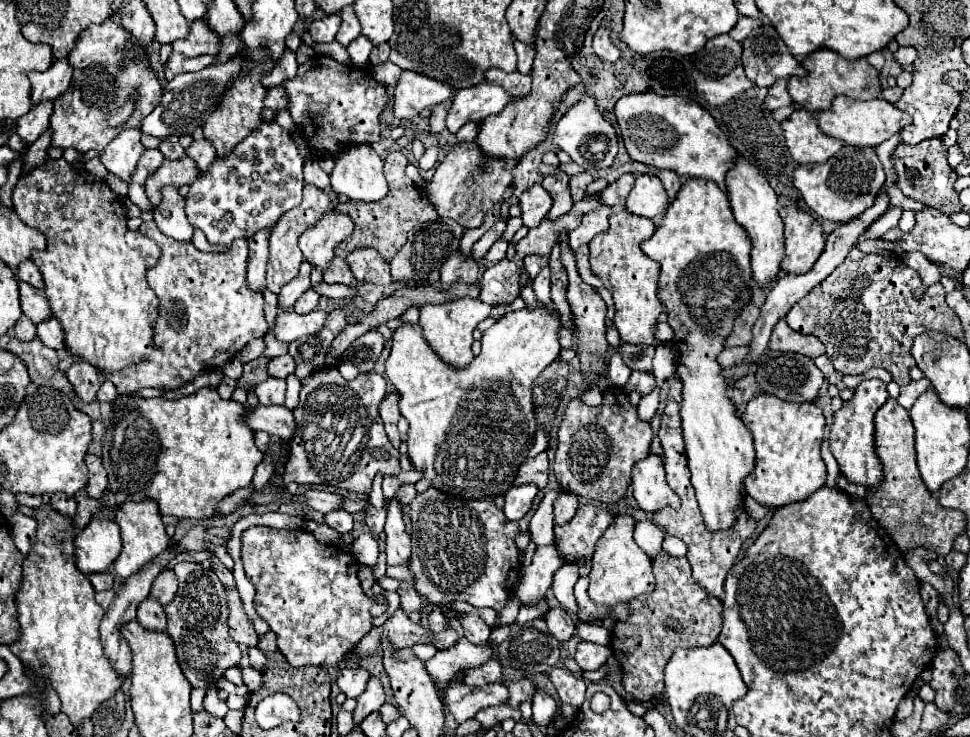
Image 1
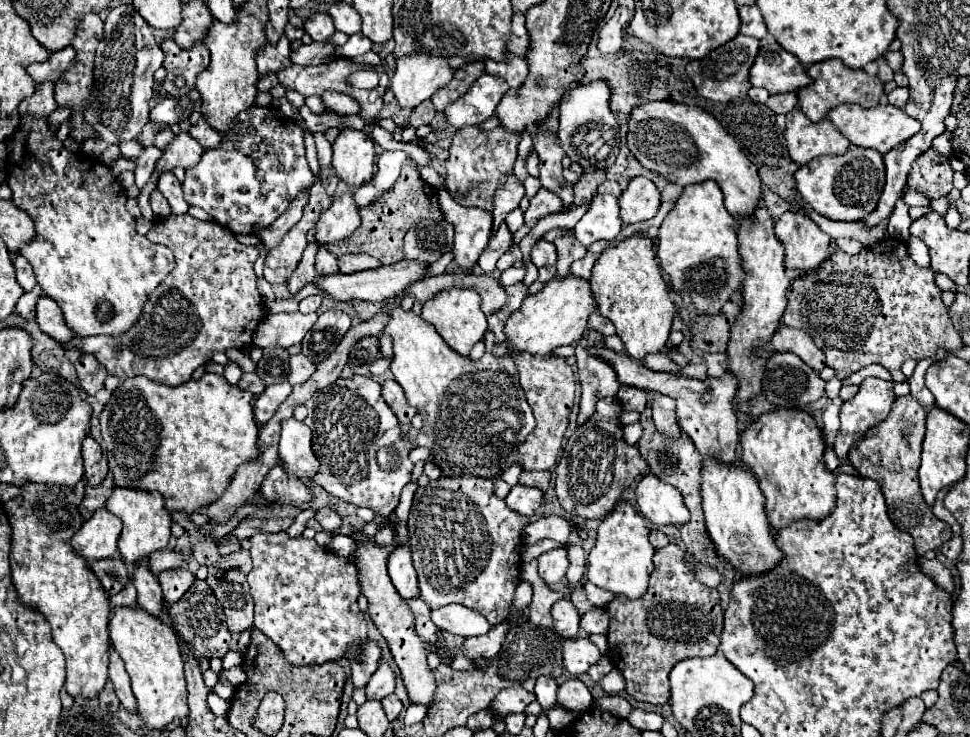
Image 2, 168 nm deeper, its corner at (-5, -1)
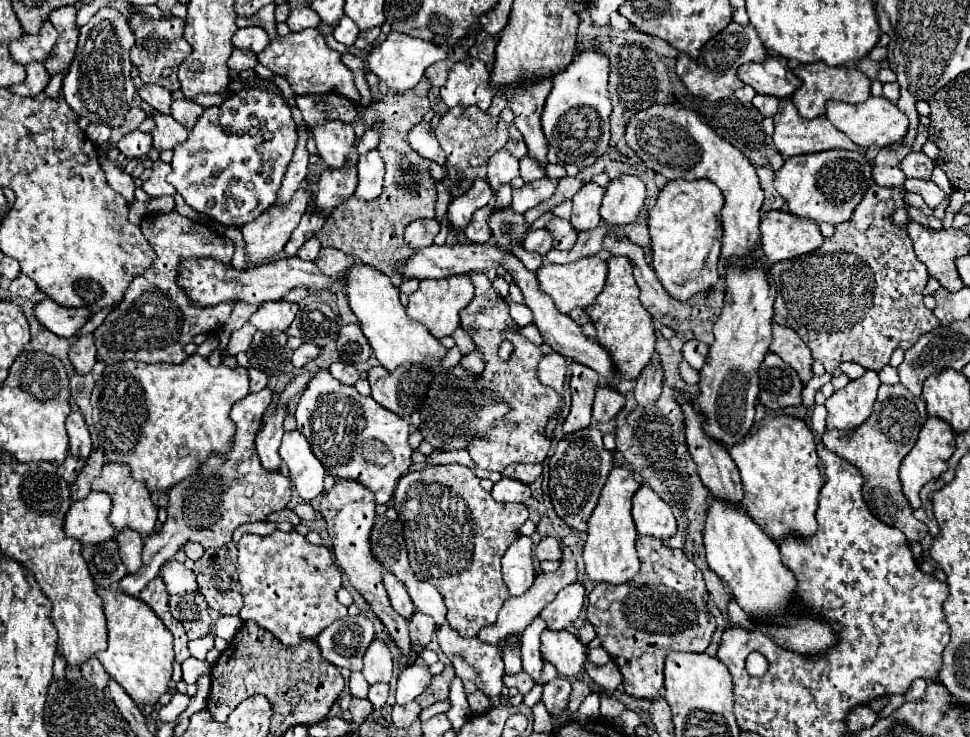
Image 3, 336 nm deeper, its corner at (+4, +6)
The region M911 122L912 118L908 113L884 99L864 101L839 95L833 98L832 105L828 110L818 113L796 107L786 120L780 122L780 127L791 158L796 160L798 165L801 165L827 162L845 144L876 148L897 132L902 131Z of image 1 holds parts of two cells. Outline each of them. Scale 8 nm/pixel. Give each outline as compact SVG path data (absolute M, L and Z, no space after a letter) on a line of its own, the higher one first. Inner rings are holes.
M839 95L833 98L828 110L815 113L818 127L824 134L842 140L845 144L857 147L872 146L876 148L891 136L899 133L911 122L908 113L898 109L895 104L884 99L854 100L848 96Z
M802 107L780 122L783 140L798 165L824 163L835 156L845 142L824 134L818 127L815 113Z

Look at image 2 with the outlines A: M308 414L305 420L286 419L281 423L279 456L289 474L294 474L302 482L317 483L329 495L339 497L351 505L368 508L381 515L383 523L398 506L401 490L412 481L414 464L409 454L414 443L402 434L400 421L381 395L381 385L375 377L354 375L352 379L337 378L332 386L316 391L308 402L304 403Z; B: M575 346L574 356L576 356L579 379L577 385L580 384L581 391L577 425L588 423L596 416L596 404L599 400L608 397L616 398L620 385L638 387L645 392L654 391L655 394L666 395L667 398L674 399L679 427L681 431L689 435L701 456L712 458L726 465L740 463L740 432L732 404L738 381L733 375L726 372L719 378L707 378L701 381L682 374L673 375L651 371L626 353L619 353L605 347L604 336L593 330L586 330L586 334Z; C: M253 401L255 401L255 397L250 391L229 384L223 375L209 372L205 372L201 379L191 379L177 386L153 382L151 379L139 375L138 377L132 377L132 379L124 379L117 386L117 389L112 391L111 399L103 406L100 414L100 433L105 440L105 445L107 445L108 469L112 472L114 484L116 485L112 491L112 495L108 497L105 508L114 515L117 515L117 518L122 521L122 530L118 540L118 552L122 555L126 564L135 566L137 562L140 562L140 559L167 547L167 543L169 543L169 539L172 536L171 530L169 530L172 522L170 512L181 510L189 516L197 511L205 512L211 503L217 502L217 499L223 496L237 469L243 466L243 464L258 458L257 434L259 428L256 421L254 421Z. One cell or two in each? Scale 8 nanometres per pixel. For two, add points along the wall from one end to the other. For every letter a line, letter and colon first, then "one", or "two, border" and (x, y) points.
A: two, border (302, 421), (311, 431), (311, 447), (319, 464), (319, 470), (313, 476), (313, 480)
B: two, border (603, 344), (592, 343), (587, 350), (613, 369), (620, 384)
C: two, border (116, 487), (124, 486), (134, 489), (156, 490), (162, 496), (164, 506), (169, 512)

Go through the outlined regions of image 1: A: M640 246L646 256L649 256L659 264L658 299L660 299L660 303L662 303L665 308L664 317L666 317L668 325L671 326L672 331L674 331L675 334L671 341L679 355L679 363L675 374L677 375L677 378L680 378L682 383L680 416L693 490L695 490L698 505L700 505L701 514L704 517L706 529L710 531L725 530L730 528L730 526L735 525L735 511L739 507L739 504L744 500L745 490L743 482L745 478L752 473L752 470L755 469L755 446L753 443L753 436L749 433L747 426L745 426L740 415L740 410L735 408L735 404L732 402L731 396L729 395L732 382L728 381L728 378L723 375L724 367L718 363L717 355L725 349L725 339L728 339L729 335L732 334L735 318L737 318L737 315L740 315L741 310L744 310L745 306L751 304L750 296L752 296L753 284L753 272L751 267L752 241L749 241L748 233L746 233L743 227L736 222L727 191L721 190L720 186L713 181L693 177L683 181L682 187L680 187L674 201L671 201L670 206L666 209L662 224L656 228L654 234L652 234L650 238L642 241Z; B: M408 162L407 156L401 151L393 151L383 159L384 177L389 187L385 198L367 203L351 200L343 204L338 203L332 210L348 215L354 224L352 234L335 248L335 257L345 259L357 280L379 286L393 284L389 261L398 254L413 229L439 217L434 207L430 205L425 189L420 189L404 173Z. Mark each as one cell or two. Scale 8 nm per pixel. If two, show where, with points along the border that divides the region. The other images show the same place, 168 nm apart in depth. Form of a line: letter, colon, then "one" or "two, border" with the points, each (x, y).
A: one
B: two, border (346, 258), (356, 247), (369, 246), (378, 251), (388, 261)

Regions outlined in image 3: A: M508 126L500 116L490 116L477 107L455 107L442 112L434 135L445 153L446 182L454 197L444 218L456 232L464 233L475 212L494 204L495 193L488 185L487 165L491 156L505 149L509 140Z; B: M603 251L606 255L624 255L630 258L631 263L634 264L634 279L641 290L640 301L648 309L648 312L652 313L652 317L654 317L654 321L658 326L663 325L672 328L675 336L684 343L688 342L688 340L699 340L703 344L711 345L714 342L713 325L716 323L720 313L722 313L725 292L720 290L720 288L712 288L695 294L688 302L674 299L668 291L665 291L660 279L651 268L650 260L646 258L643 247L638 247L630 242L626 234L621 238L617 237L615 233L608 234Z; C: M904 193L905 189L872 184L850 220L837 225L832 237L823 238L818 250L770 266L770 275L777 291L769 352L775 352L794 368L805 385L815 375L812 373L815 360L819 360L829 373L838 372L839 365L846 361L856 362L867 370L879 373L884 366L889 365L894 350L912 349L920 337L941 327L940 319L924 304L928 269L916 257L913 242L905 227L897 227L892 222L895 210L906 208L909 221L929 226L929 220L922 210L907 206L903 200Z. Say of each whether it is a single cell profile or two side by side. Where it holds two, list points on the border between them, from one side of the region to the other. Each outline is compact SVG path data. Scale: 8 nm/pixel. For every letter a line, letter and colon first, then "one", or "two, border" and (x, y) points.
A: two, border (486, 179), (478, 178), (464, 193), (454, 197)
B: one
C: two, border (773, 323), (788, 325), (805, 343), (813, 360)

